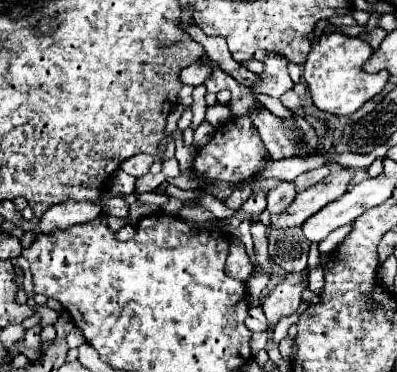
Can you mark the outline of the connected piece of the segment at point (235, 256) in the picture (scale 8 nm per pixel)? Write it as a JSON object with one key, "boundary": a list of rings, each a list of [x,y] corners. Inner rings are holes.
{"boundary":[[[233,239],[231,243],[231,251],[229,251],[229,257],[227,257],[227,265],[225,265],[225,273],[233,279],[241,279],[243,283],[251,277],[253,273],[253,263],[249,261],[247,253],[245,253],[245,247],[241,241]]]}

